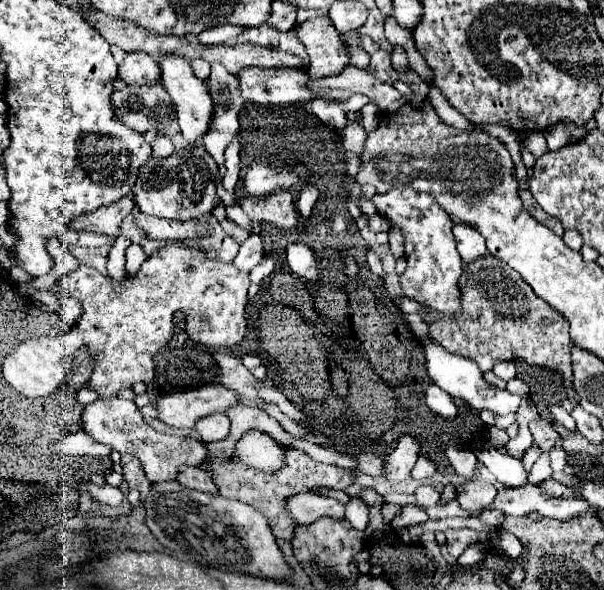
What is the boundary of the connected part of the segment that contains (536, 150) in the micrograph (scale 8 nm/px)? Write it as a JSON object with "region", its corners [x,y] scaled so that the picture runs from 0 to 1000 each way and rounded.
{"region":[[[899,222],[869,225],[869,229],[866,229],[866,239],[869,239],[873,253],[876,253],[876,256],[879,256],[886,266],[892,266],[896,259],[902,259],[902,256],[906,256],[906,239],[902,239]]]}

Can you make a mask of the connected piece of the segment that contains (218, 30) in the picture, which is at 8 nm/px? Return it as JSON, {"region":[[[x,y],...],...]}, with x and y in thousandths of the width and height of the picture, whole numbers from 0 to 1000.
{"region":[[[359,42],[356,49],[333,56],[329,69],[339,76],[369,76],[369,73],[389,69],[402,53],[406,46],[396,46],[396,42]]]}

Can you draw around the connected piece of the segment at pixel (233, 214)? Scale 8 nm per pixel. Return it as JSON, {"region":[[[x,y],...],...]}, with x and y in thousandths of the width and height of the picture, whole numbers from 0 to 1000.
{"region":[[[389,347],[389,351],[376,351],[376,364],[379,364],[392,381],[399,381],[402,388],[412,388],[412,385],[416,385],[412,368],[402,361],[402,354],[399,354],[396,347]]]}

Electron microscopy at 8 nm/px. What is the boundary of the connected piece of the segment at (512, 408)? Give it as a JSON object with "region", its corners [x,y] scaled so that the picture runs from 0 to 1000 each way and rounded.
{"region":[[[700,571],[697,575],[700,595],[704,595],[704,619],[707,619],[707,632],[710,639],[743,669],[767,676],[786,700],[793,700],[796,693],[810,693],[820,703],[839,703],[839,700],[853,700],[859,690],[863,673],[846,669],[836,659],[820,659],[813,653],[806,653],[800,646],[796,629],[790,625],[790,619],[783,619],[783,612],[763,605],[763,602],[750,602],[743,595],[737,595],[737,588],[730,588],[724,578],[717,578],[714,571]]]}

